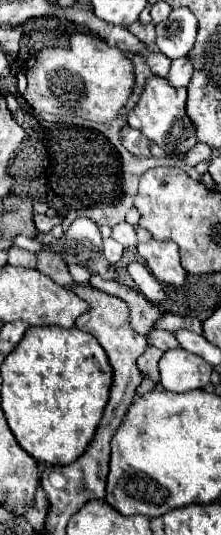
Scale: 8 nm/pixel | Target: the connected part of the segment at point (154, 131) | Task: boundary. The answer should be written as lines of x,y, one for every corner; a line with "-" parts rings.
151,76
145,82
143,94
139,102
135,104
133,110
127,112
129,126
139,128
151,142
159,144
165,152
169,154
183,154
195,146
195,128
191,120
185,114
185,100
187,100
187,90
185,88
173,88
165,78

